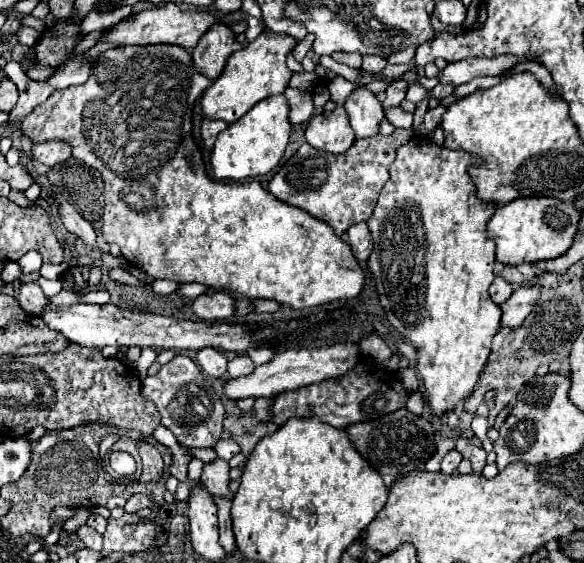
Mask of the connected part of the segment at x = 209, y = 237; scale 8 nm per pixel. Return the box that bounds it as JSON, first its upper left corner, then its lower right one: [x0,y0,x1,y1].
[21,44,365,308]

